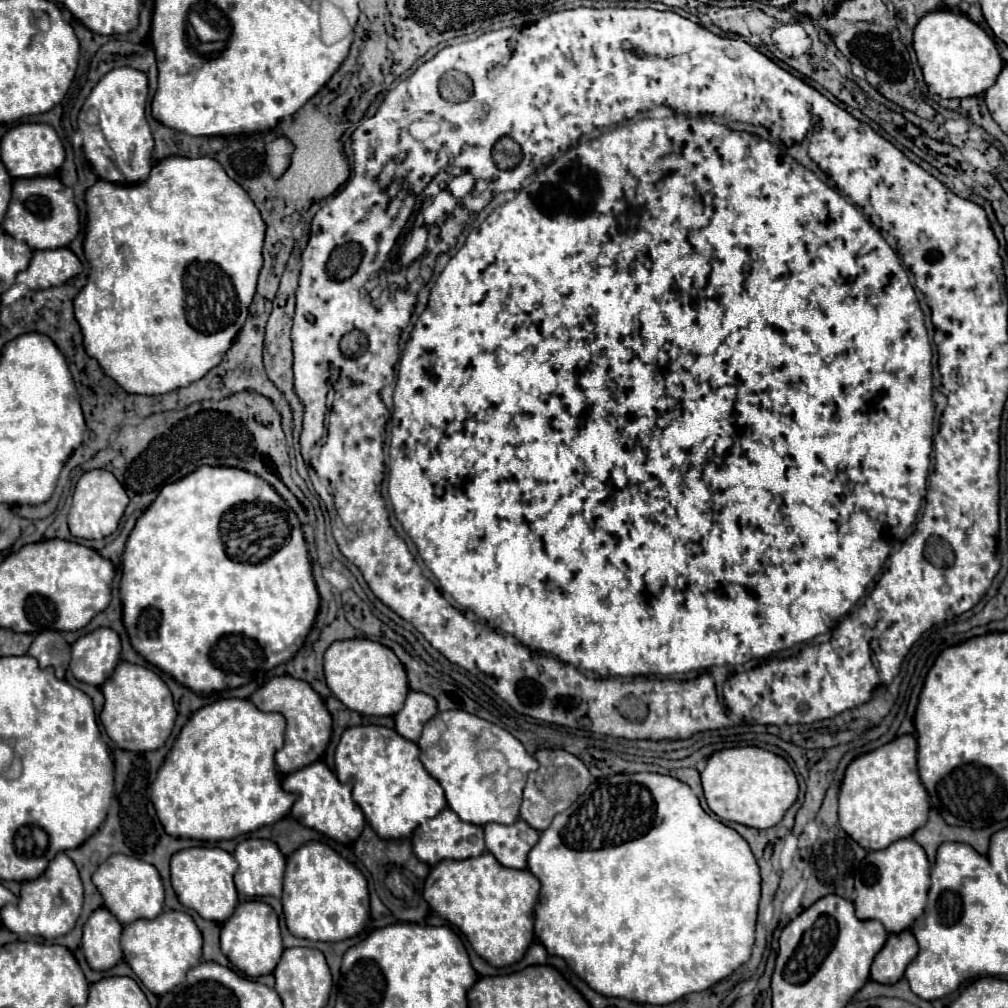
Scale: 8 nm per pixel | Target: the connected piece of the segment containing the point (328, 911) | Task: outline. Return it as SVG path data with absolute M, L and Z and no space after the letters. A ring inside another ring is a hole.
M306 842L287 857L282 904L288 930L314 942L338 942L356 936L366 926L370 912L364 874L322 842Z

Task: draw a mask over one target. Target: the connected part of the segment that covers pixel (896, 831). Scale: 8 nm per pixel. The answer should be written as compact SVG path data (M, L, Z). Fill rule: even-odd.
M904 734L858 756L846 768L840 794L840 826L866 850L882 850L894 840L912 836L928 820L928 794L916 768L916 738Z

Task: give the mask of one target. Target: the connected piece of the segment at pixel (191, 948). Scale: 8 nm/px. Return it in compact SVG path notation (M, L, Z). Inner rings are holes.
M164 910L160 916L152 920L138 918L132 924L124 926L122 950L124 950L124 960L130 964L134 974L142 980L142 984L150 992L162 996L186 978L188 968L200 962L202 934L190 914L178 912L178 910ZM130 956L132 956L132 962L130 962Z

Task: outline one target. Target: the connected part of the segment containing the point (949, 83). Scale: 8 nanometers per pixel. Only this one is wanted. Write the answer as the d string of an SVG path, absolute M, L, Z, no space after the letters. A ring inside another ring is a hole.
M952 10L928 12L914 28L912 46L928 90L942 98L968 98L986 92L1004 66L994 40L968 16Z

